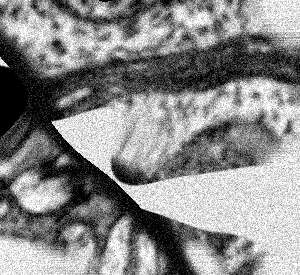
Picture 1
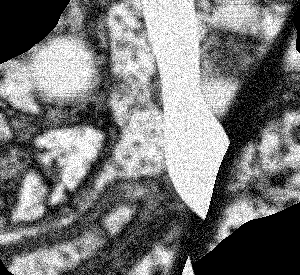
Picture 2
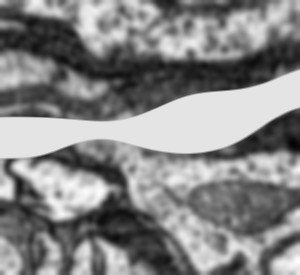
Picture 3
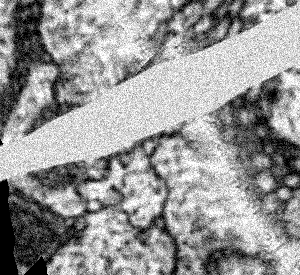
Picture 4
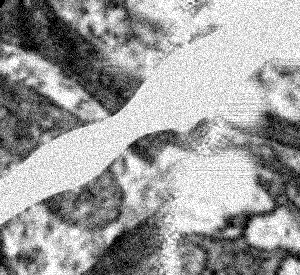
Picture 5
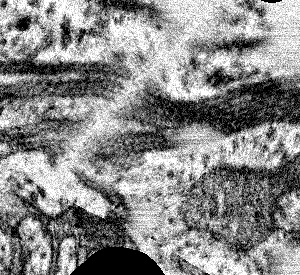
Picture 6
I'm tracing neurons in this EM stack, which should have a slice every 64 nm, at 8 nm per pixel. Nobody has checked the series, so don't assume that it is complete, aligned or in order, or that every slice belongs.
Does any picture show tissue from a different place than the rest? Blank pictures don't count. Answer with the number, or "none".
4

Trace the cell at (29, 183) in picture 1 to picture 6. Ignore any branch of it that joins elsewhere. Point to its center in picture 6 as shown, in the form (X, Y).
(37, 167)

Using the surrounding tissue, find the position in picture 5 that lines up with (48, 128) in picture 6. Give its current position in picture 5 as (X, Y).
(294, 183)

